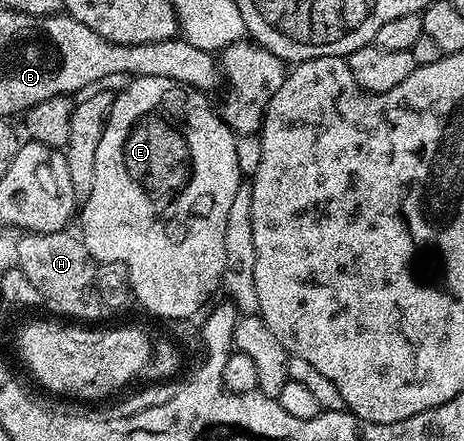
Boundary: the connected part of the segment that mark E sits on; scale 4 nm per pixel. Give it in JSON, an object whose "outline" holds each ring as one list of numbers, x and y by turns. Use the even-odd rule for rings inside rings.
{"outline":[[140,76,129,81,130,84,121,89,115,95,114,102,112,104,112,110,108,114,106,119,106,125,104,126,104,134,100,134,100,146,96,146,96,174,92,177,92,194,88,194,88,198,81,205,80,208,80,220,82,216,82,232,80,231,80,239,82,245,88,250,88,254,95,262,101,262,107,264,108,262,120,262,124,266,128,266,128,274,132,278,132,286,134,287,133,299,139,300,144,307,150,312,155,312,158,316,163,316,166,320,186,320,189,316,194,316,198,311,201,313,203,309,207,307,206,299,213,294,214,291,219,291,222,275,224,274,224,226,228,222,228,210,232,210,236,207,236,201,234,200,238,196,238,187,244,184,244,177,240,166,236,166,236,142,238,136,236,133,222,120,221,115,209,104,207,93,199,92,197,88,189,88,186,84,181,84,175,80,169,80,168,78,152,78,151,76]]}

